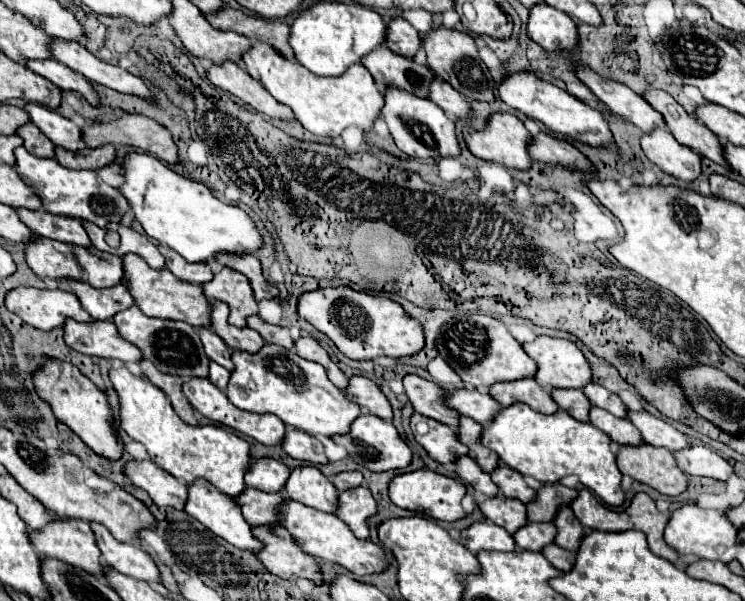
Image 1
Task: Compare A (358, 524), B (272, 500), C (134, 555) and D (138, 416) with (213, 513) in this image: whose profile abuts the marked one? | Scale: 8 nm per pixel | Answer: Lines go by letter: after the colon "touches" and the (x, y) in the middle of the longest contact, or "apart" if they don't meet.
A: apart
B: touches (242, 513)
C: apart
D: touches (214, 486)

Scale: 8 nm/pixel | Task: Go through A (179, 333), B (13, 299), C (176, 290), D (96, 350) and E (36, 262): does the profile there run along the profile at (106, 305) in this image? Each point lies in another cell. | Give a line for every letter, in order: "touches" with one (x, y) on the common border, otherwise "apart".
A: touches (123, 310)
B: touches (82, 306)
C: touches (130, 292)
D: touches (103, 320)
E: touches (72, 279)

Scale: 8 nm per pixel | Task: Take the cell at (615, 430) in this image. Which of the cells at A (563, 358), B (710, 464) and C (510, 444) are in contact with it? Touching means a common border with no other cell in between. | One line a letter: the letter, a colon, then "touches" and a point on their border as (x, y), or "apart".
A: apart
B: apart
C: touches (604, 432)

